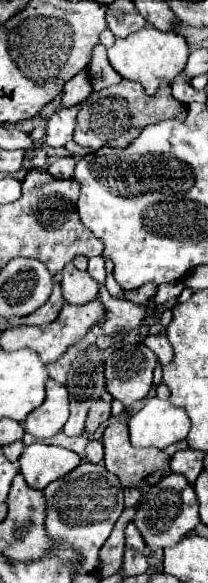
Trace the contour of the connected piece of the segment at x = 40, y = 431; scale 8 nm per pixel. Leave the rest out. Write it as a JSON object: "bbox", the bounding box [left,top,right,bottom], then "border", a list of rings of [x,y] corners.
{"bbox":[23,378,69,440],"border":[[[49,378],[45,390],[47,390],[45,402],[35,412],[31,412],[23,422],[25,432],[33,434],[37,440],[55,436],[69,418],[67,388]]]}

